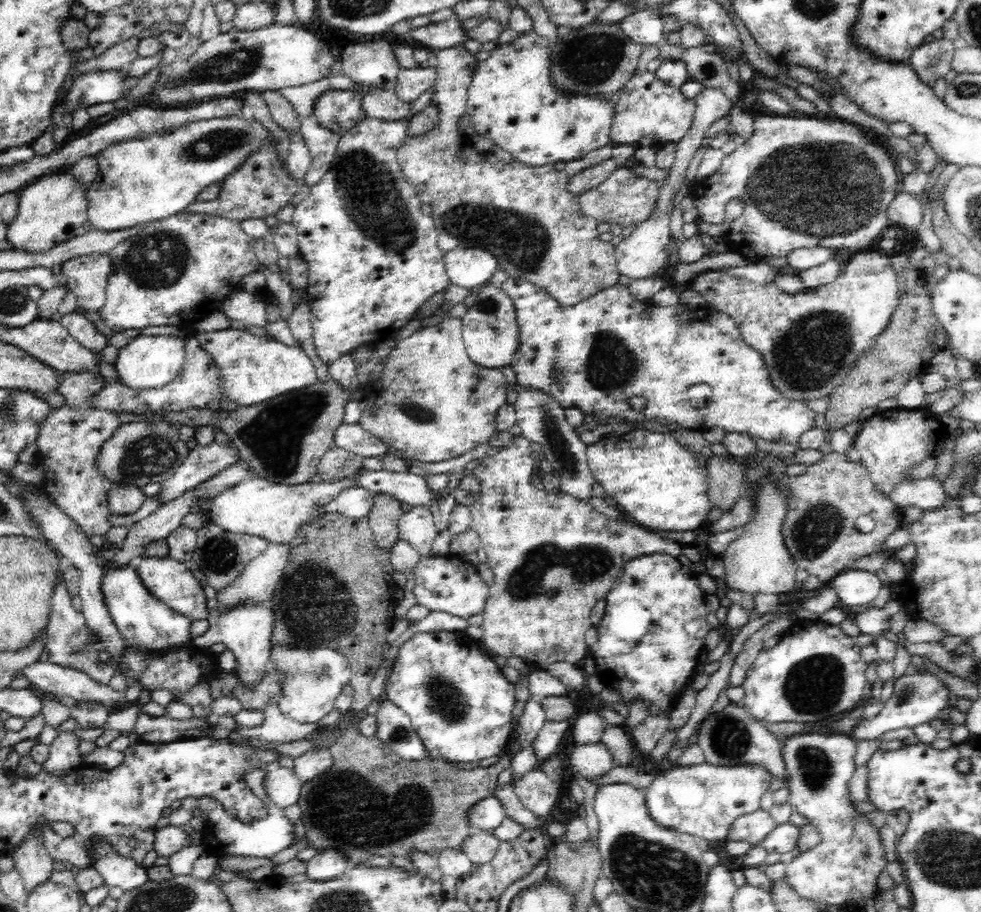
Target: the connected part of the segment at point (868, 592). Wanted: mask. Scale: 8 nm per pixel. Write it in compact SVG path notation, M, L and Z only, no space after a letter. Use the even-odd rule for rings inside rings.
M847 569L836 575L829 585L837 591L840 606L866 606L878 596L882 582L876 572Z

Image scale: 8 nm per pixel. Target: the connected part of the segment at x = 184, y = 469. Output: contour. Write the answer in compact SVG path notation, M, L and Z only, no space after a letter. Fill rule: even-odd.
M211 441L210 444L197 445L190 450L185 461L174 471L174 474L163 482L157 493L163 505L174 498L178 498L187 490L208 482L213 476L232 467L239 455L230 453L230 447Z

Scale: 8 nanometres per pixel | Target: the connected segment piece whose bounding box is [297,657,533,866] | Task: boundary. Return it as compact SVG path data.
M510 657L507 659L507 665L521 672L521 680L515 684L516 704L514 704L514 710L512 710L512 716L514 720L512 720L512 730L510 731L510 740L508 741L509 744L505 749L505 753L500 755L500 760L497 764L494 764L490 767L472 768L472 770L460 770L460 768L452 766L452 764L432 760L428 757L424 758L425 760L422 761L406 761L400 758L396 752L390 748L390 746L384 744L384 742L378 739L378 737L367 737L362 735L362 733L358 731L358 720L356 720L341 730L341 735L339 736L338 740L336 740L336 743L334 743L329 748L330 756L332 757L332 766L328 768L327 772L320 774L312 781L306 781L303 783L297 804L301 807L302 824L304 827L306 827L306 836L309 842L309 846L312 846L312 848L315 848L318 852L336 850L339 852L339 854L343 854L345 858L348 858L347 862L349 862L350 866L360 864L369 865L367 860L372 855L386 856L386 858L393 856L403 856L409 860L412 860L412 854L414 854L414 852L420 852L426 855L434 855L440 854L440 852L449 848L456 848L461 850L461 848L464 847L465 840L472 833L472 831L474 831L473 827L470 826L470 810L472 810L476 804L480 803L481 800L484 800L487 796L493 794L494 788L496 788L496 784L499 780L499 774L509 768L510 762L512 760L511 754L509 752L513 749L513 744L517 741L517 728L519 725L518 721L522 717L522 714L524 714L524 708L526 707L528 700L533 697L529 689L529 669L527 667L527 662L524 662L521 658L518 657Z

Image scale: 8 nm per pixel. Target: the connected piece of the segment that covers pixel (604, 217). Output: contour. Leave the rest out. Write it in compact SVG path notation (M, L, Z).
M618 167L602 184L579 195L581 210L598 223L616 224L620 227L636 226L654 213L661 190L660 182L638 176L630 167Z

